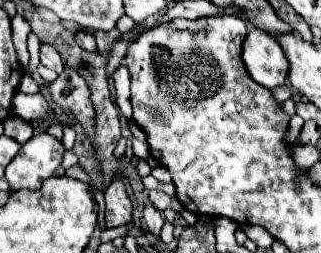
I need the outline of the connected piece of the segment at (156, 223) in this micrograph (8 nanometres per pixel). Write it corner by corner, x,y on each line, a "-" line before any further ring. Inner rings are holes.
146,203
146,207
144,207
144,223
146,223
146,227
148,227
150,233
158,235
160,229
162,229
162,225
164,225
162,211
158,211
152,203

